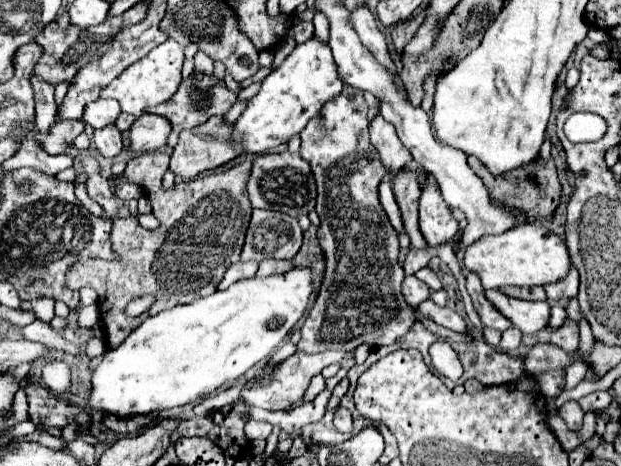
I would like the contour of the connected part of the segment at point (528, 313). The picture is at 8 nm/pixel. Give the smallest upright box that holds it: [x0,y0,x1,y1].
[485,290,549,334]

